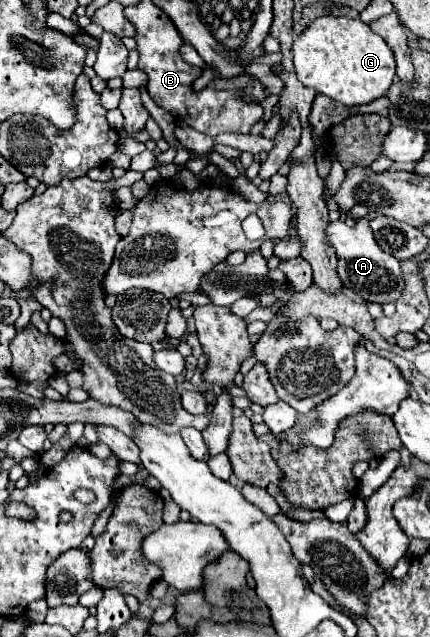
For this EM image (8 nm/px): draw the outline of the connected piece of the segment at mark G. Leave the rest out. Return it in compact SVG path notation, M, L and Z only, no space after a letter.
M316 18L294 38L292 50L298 80L344 106L368 104L386 96L396 78L396 62L390 46L360 18Z

